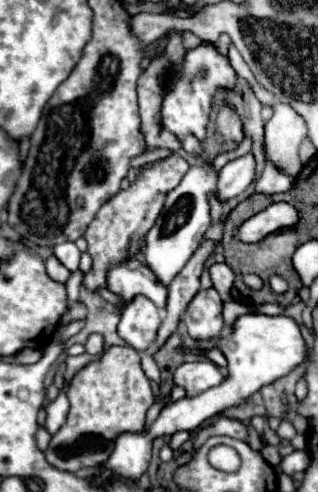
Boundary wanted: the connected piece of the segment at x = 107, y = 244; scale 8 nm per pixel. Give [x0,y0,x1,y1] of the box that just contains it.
[83,156,189,290]

